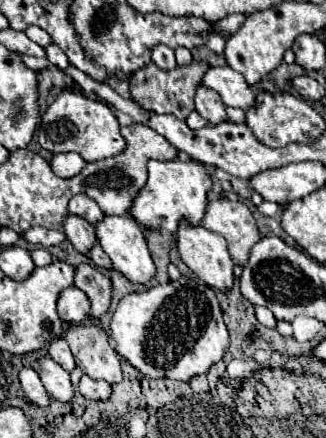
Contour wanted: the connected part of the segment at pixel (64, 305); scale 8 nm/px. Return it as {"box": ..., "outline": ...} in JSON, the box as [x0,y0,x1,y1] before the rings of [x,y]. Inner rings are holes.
{"box":[57,287,89,327],"outline":[[[77,287],[63,289],[63,293],[59,293],[59,299],[57,299],[57,313],[65,327],[69,327],[71,323],[75,323],[75,325],[83,323],[89,313],[87,295]]]}

